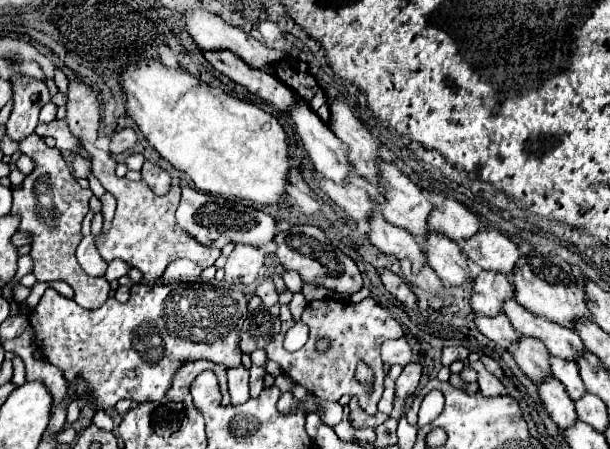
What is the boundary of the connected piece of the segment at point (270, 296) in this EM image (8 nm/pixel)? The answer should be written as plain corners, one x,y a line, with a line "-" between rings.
264,280
262,284
258,284
258,288
254,290
254,294
258,294
266,306
272,306
272,304
278,302
278,292
276,292
272,280

